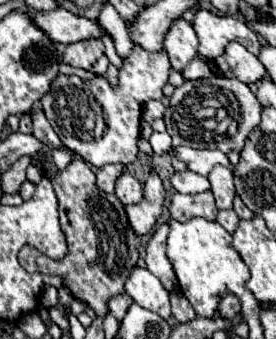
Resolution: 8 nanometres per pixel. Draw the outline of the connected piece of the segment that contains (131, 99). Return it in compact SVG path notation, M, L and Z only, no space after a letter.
M136 46L130 58L120 70L118 88L112 88L104 78L96 76L94 80L82 80L78 76L60 74L48 96L44 96L42 110L52 124L54 132L74 154L82 156L96 168L102 168L110 162L132 164L138 156L138 136L140 136L140 114L142 106L148 100L162 100L162 86L168 82L170 62L166 50L148 52Z

